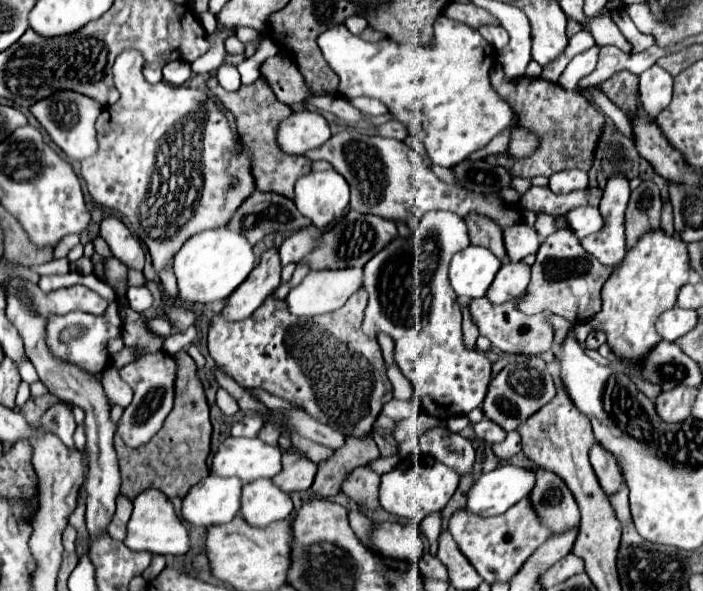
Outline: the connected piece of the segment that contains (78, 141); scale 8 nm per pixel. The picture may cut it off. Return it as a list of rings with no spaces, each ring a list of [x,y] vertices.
[[[64,89],[64,91],[50,95],[48,99],[36,101],[30,107],[30,113],[40,121],[40,125],[48,131],[52,141],[66,153],[66,157],[70,161],[82,161],[86,157],[92,157],[98,151],[96,129],[94,129],[94,123],[96,123],[98,115],[102,113],[102,105],[98,101]]]

